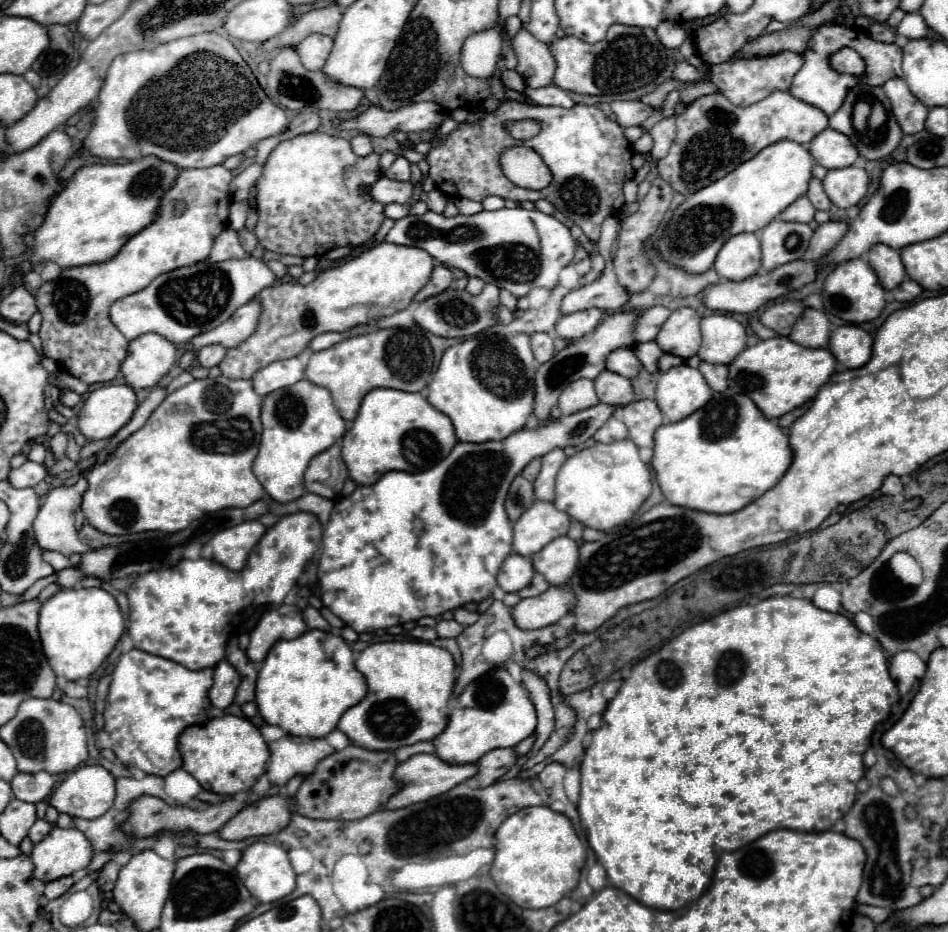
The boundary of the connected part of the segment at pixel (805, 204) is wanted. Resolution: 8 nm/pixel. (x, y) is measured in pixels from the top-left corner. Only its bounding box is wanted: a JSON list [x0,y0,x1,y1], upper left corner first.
[780,196,814,222]

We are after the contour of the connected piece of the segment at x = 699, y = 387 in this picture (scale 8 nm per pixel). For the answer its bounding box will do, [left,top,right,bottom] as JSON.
[656,364,712,422]

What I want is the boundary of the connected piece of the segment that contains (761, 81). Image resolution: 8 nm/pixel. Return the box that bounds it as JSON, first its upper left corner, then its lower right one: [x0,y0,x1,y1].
[672,52,804,106]

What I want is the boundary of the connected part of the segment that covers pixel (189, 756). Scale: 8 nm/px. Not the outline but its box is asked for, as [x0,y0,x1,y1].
[178,714,270,796]

